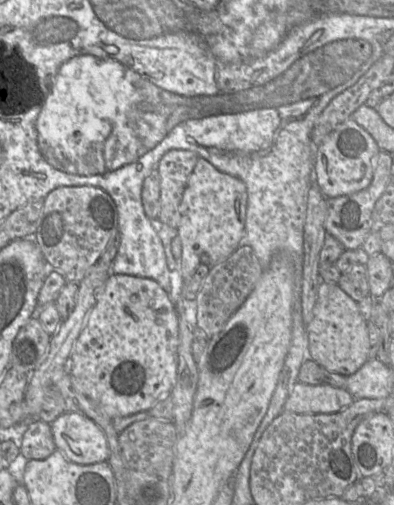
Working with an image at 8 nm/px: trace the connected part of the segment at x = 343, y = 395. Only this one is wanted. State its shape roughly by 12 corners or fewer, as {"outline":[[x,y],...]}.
{"outline":[[297,382],[284,404],[296,414],[337,413],[347,389]]}

